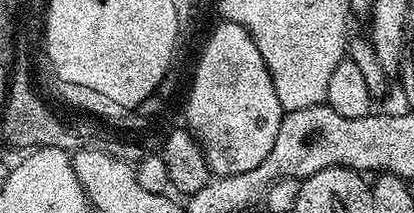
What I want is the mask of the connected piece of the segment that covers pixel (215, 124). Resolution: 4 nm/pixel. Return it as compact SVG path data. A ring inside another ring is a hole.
M224 20L221 23L209 36L200 59L194 62L200 78L197 78L196 90L192 93L192 106L183 105L182 114L188 121L187 129L204 149L209 171L213 175L241 174L250 172L250 168L258 168L258 164L270 156L270 148L274 148L274 139L278 137L278 128L286 112L278 100L278 92L274 92L274 80L266 68L266 60L262 60L262 52L258 52L258 44L254 44L250 32L236 22Z

